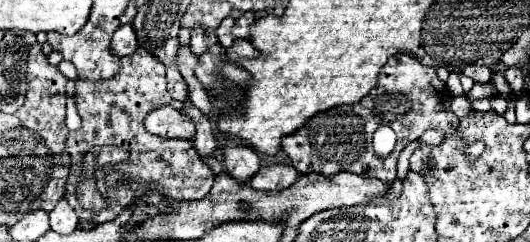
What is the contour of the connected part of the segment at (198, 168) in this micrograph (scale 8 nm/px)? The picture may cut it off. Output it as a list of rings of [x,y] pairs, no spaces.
[[[138,47],[132,55],[122,59],[120,71],[112,79],[104,81],[76,81],[76,107],[82,117],[82,127],[68,135],[66,151],[72,157],[70,177],[78,179],[80,155],[96,145],[116,145],[124,147],[130,153],[130,161],[124,167],[130,183],[128,187],[136,197],[148,195],[154,187],[160,187],[160,195],[172,197],[176,201],[186,199],[204,199],[214,183],[214,173],[210,167],[196,155],[192,141],[188,139],[162,139],[150,135],[144,129],[144,117],[162,105],[172,103],[172,97],[166,89],[166,67],[164,63]]]

